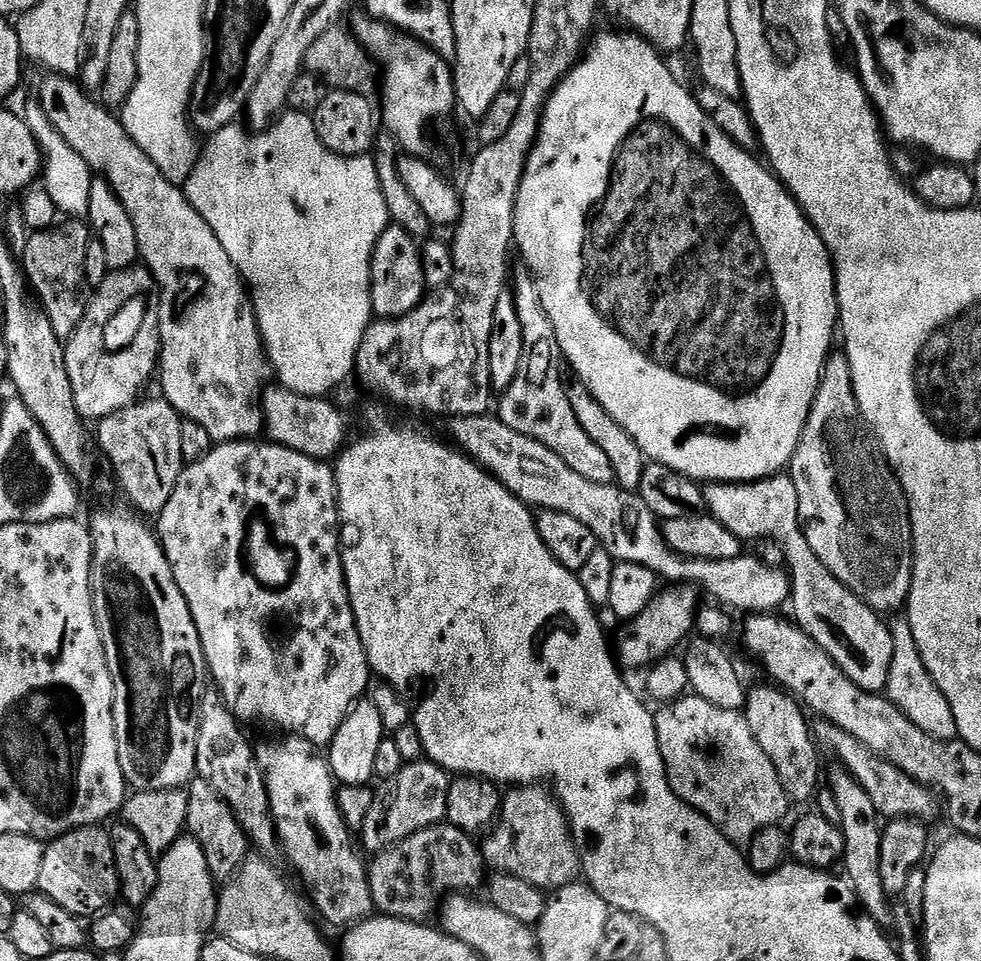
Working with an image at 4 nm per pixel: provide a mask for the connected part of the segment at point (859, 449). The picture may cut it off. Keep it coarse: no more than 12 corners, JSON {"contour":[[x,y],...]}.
{"contour":[[824,361],[790,475],[810,550],[876,612],[908,603],[912,514]]}

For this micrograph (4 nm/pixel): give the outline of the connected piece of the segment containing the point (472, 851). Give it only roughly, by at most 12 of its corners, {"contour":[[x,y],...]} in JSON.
{"contour":[[435,824],[367,865],[377,913],[431,921],[485,887],[479,843]]}

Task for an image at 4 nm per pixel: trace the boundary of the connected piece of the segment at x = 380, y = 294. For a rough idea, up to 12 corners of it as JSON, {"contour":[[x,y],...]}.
{"contour":[[389,223],[372,255],[372,311],[396,320],[429,291],[421,241]]}

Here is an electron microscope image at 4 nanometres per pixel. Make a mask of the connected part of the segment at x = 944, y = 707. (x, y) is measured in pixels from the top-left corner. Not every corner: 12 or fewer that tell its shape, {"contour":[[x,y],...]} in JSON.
{"contour":[[907,619],[891,621],[886,689],[916,726],[955,739],[957,723]]}

